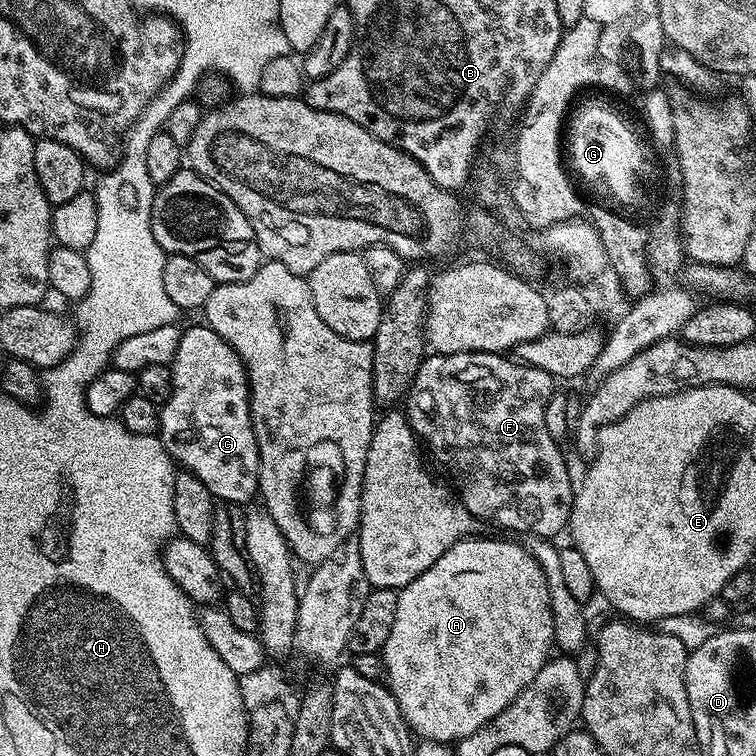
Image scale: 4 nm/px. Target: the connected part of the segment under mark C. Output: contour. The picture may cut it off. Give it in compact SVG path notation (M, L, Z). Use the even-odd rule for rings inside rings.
M185 327L181 331L178 350L170 365L172 389L160 408L158 439L173 461L183 471L194 473L217 501L228 506L244 506L251 496L257 495L260 486L260 455L248 405L248 371L240 355L214 329L199 327Z

